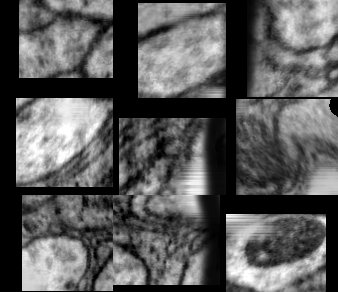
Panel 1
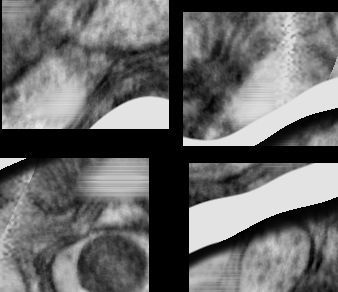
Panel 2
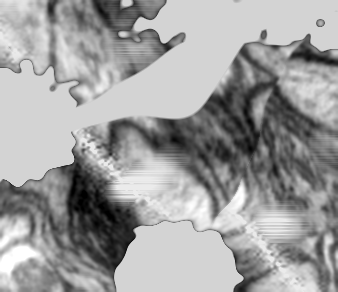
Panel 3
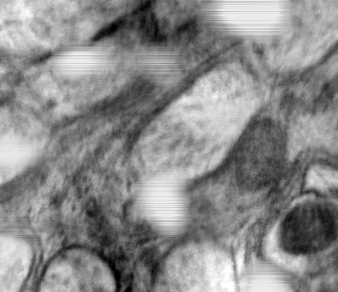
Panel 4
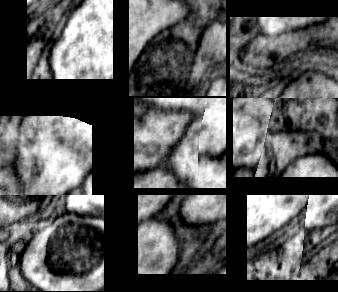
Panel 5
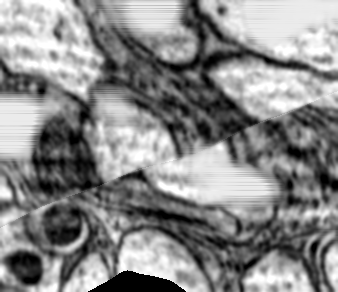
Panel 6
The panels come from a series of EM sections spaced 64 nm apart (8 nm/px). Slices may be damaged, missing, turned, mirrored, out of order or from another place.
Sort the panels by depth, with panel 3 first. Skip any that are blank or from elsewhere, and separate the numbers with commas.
3, 6, 4, 5, 1, 2

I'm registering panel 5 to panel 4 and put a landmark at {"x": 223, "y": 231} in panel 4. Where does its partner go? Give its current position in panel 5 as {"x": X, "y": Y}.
{"x": 335, "y": 71}

